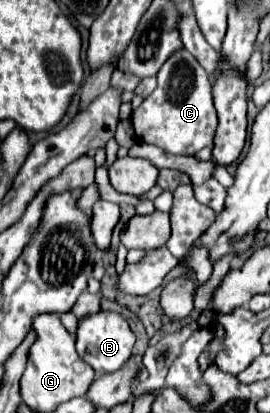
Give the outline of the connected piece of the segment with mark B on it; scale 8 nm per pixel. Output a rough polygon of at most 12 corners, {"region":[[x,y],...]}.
{"region":[[117,312],[79,320],[77,354],[97,372],[117,372],[135,344]]}

